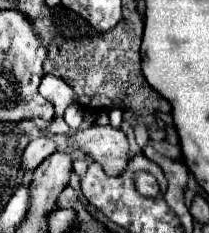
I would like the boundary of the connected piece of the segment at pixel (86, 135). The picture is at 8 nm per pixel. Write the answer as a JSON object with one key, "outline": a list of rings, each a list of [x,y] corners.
{"outline":[[[92,125],[92,127],[84,129],[84,131],[74,133],[72,147],[82,147],[94,161],[98,161],[104,167],[106,175],[112,175],[112,177],[122,175],[124,169],[126,169],[126,165],[128,165],[128,161],[130,161],[128,139],[122,133],[122,129],[114,129],[112,125],[104,125],[104,127],[102,125]]]}

